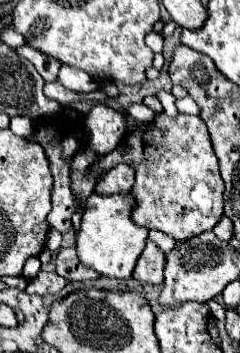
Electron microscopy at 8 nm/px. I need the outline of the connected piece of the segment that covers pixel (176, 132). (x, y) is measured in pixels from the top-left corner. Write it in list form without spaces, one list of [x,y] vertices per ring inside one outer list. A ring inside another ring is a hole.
[[[166,113],[156,115],[150,131],[134,131],[124,139],[124,149],[98,157],[94,175],[104,175],[122,161],[130,163],[136,171],[132,189],[136,209],[132,219],[138,225],[158,229],[176,241],[186,241],[210,231],[220,221],[224,183],[218,173],[218,159],[212,151],[208,129],[200,117],[184,113],[174,119]]]

